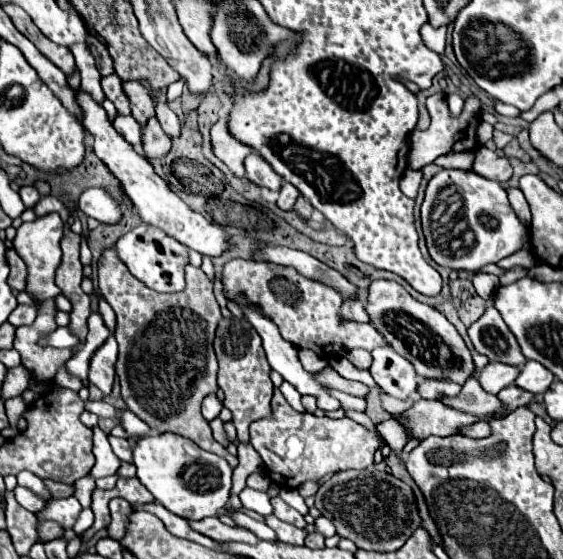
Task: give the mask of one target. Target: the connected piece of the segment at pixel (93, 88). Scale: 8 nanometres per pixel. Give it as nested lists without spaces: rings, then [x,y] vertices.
[[[72,45],[70,51],[74,53],[74,59],[76,59],[76,65],[78,65],[78,71],[80,71],[80,89],[96,99],[96,103],[104,103],[104,91],[100,87],[100,73],[96,69],[96,63],[94,63],[94,57],[90,53],[90,49],[86,45]]]

